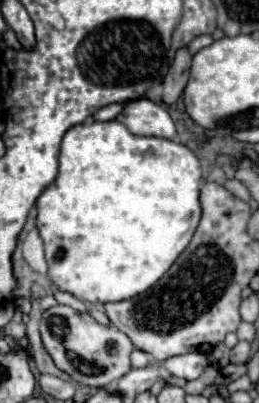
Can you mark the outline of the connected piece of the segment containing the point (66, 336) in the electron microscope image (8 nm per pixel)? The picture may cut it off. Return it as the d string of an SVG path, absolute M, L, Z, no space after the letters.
M54 305L44 311L40 333L54 363L80 385L108 387L130 371L130 353L134 345L128 335L120 333L116 327L96 323L88 313L74 311L68 305Z

